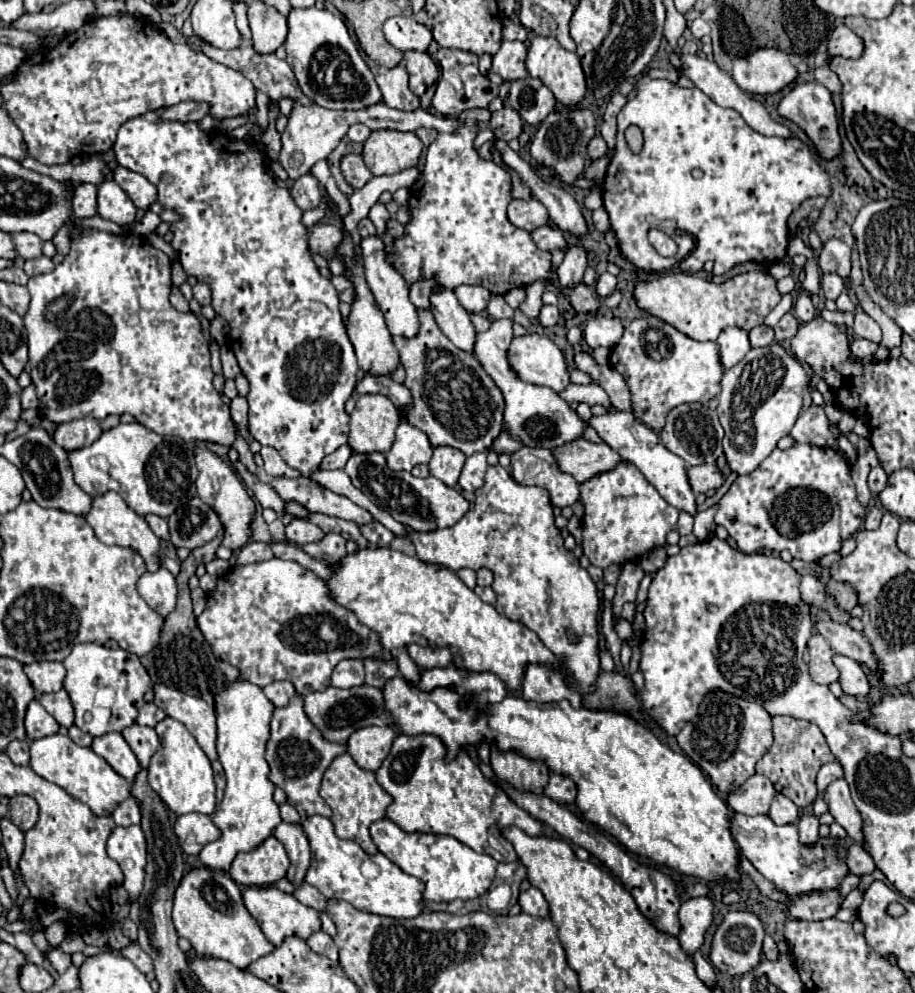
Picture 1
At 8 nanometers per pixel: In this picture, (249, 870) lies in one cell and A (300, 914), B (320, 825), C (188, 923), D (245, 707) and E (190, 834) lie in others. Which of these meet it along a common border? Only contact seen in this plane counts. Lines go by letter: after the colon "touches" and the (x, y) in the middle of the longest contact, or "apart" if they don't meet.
A: touches (259, 886)
B: apart
C: touches (232, 879)
D: touches (248, 851)
E: apart

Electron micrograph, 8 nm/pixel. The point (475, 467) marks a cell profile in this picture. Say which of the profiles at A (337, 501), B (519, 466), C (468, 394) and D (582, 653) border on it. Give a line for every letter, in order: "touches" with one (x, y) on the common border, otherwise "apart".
A: apart
B: apart
C: touches (476, 452)
D: touches (484, 480)

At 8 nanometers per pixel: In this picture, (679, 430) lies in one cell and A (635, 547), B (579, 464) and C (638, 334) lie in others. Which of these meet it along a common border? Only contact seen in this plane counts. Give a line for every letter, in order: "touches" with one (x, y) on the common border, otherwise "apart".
A: apart
B: apart
C: touches (676, 406)

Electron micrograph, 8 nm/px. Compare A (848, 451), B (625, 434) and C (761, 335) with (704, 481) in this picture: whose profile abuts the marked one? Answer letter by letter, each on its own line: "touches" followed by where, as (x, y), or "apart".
A: apart
B: touches (688, 481)
C: apart

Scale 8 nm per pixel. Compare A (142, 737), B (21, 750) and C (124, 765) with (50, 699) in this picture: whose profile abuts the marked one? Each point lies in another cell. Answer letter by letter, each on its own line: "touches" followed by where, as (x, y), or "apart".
A: apart
B: apart
C: apart

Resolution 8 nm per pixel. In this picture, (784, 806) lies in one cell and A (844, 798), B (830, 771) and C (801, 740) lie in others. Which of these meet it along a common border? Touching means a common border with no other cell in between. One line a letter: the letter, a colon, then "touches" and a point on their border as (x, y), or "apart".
A: apart
B: apart
C: touches (790, 800)

